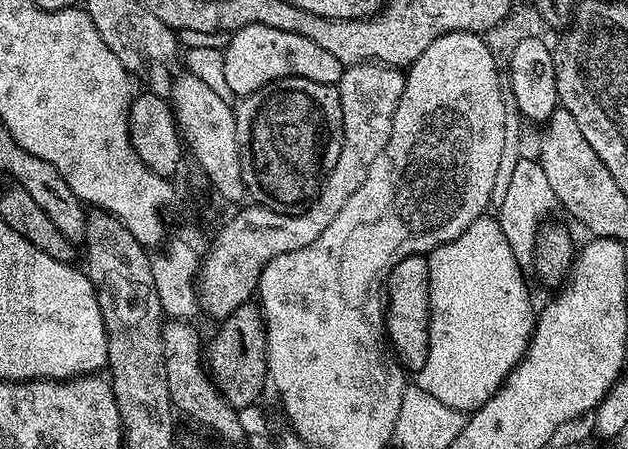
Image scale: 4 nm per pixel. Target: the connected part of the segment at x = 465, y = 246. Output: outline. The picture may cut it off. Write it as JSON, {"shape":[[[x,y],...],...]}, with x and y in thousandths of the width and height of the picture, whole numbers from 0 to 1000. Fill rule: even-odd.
{"shape":[[[769,483],[752,492],[752,501],[745,501],[745,510],[739,510],[739,519],[732,519],[732,528],[712,541],[702,541],[701,548],[683,561],[680,595],[683,599],[685,653],[683,791],[675,822],[661,833],[659,853],[675,873],[686,875],[691,891],[702,893],[707,902],[726,909],[732,918],[748,920],[755,911],[768,906],[771,893],[777,893],[787,882],[799,860],[803,844],[812,835],[814,822],[831,802],[838,786],[838,773],[844,766],[844,744],[850,737],[854,684],[844,677],[844,648],[838,641],[836,626],[831,624],[834,597],[822,581],[815,550],[809,546],[809,528],[803,528],[791,486]]]}

